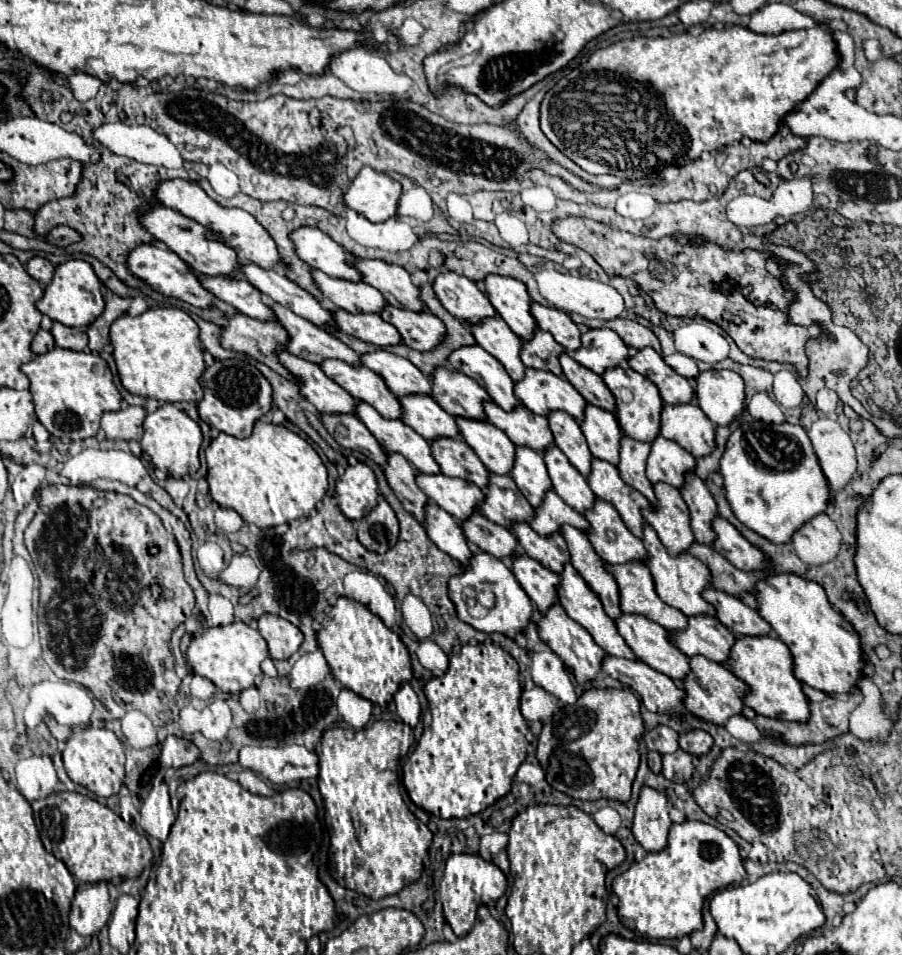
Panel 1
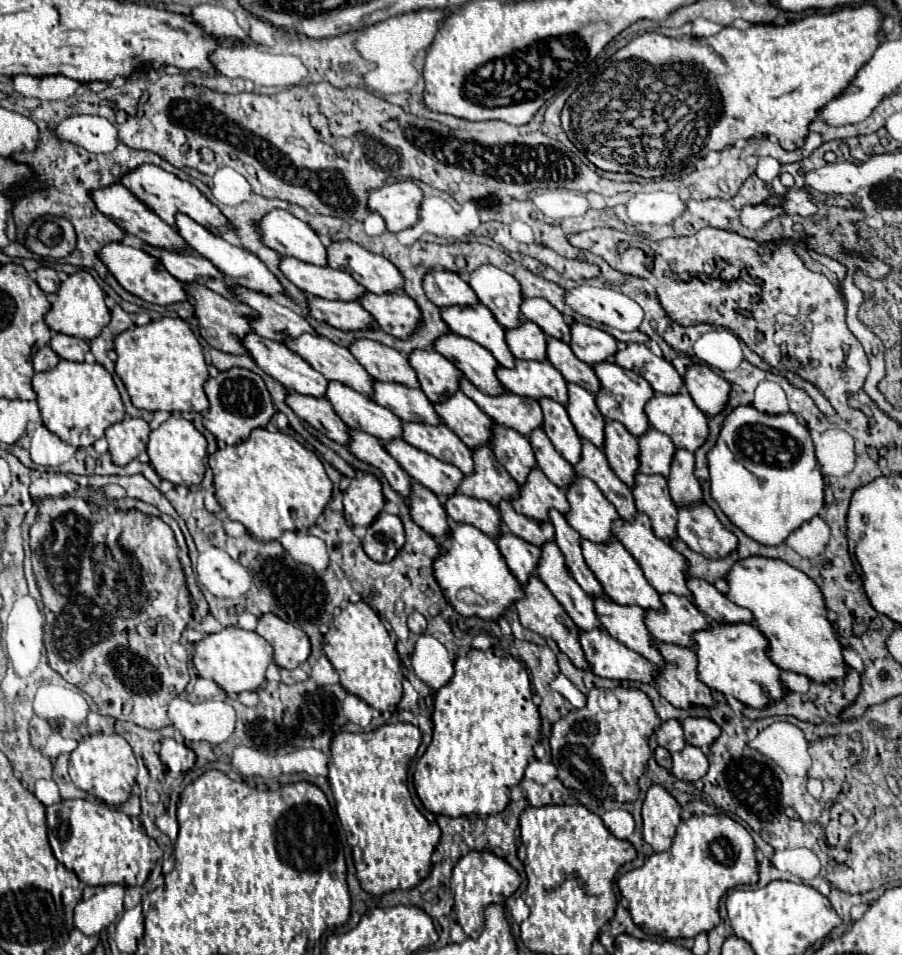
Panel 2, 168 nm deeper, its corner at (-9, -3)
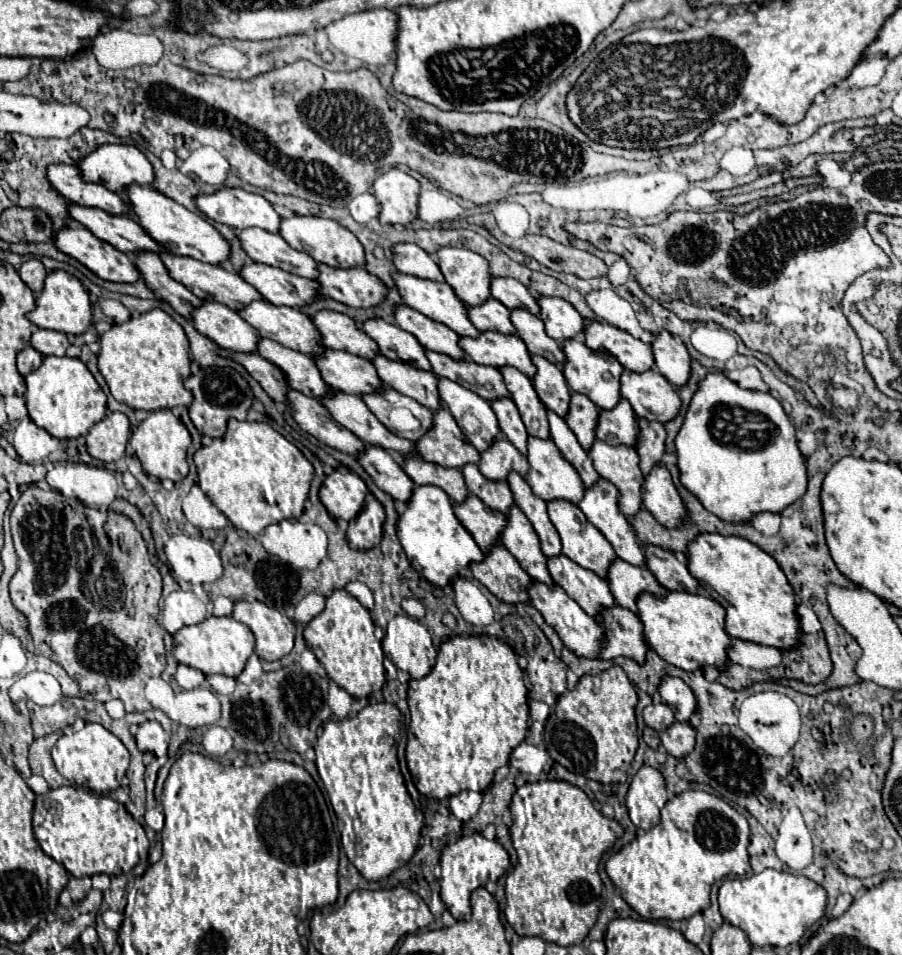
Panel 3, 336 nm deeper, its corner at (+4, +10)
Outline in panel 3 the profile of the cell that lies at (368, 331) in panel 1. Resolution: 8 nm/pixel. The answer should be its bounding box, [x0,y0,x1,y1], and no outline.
[238,261,318,307]

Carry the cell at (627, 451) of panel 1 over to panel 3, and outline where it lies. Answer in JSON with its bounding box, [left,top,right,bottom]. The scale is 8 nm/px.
[564,391,600,451]

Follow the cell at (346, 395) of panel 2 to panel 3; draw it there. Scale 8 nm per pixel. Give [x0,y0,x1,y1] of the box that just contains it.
[256,337,328,399]

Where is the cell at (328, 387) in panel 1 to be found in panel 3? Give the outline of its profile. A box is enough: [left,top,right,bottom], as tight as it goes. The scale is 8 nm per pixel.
[190,301,256,353]

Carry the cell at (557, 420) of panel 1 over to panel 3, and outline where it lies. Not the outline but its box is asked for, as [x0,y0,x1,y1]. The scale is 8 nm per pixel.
[500,367,548,439]

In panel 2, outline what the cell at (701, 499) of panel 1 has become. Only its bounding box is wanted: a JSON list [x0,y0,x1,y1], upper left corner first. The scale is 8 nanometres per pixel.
[667,450,703,508]

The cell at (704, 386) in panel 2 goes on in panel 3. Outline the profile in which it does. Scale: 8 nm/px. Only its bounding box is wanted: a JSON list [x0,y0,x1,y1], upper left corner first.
[652,331,690,387]

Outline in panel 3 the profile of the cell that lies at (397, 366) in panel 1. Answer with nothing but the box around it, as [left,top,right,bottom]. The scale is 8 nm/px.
[312,309,378,359]

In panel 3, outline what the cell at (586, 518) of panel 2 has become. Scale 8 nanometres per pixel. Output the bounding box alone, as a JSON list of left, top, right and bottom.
[524,437,584,503]

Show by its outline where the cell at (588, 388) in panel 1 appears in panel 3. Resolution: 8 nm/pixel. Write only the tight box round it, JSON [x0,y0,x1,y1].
[510,309,564,365]

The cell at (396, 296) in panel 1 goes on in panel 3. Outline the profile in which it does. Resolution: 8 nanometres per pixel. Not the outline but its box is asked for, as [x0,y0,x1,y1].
[278,215,364,269]

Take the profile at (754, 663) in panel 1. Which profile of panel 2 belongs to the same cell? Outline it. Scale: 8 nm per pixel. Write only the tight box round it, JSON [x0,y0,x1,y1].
[695,624,787,708]

